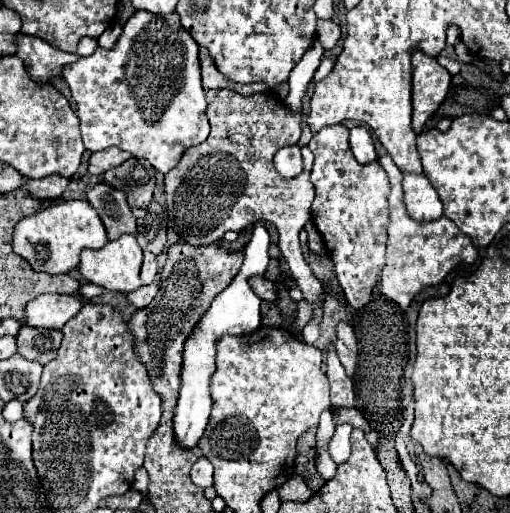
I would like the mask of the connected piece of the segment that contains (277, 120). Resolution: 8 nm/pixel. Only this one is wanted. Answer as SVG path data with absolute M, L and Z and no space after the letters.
M229 88L219 90L215 100L207 106L207 118L211 124L211 134L209 138L199 144L189 148L189 152L183 154L181 162L165 174L165 194L167 194L167 214L173 224L173 230L179 234L181 242L201 246L201 244L215 244L223 238L227 230L241 232L247 226L253 226L259 218L265 222L273 222L279 232L279 248L283 252L283 258L297 282L297 288L303 292L305 302L311 306L313 316L309 324L301 330L301 336L307 344L315 344L319 338L319 326L323 322L323 296L325 290L321 282L315 278L309 262L303 256L301 244L299 244L299 232L303 226L311 220L311 202L315 196L313 184L309 180L309 172L301 172L295 178L281 180L273 168L273 156L279 148L297 144L301 138L301 112L293 114L287 110L273 92L263 92L263 94L253 94L253 96L241 96Z

